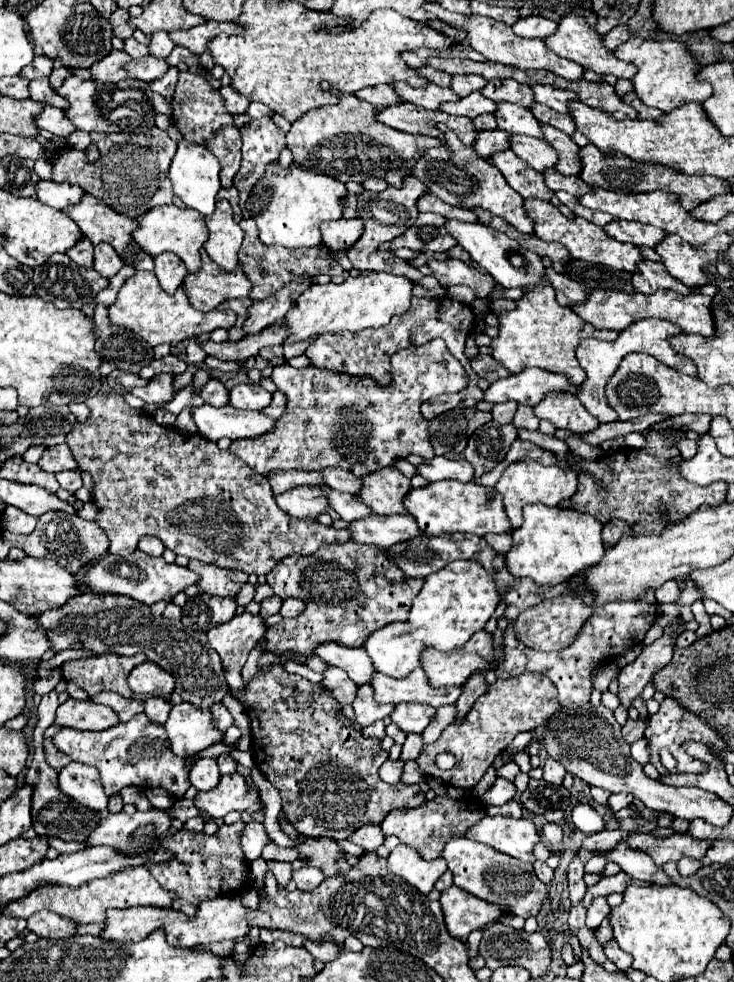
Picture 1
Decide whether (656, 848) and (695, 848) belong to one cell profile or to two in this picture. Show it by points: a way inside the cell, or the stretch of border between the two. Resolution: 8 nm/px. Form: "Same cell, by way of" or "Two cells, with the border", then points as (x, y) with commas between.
Same cell, by way of (682, 842)

